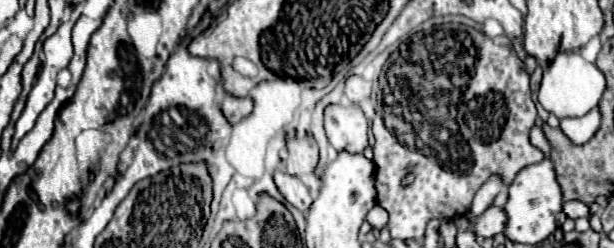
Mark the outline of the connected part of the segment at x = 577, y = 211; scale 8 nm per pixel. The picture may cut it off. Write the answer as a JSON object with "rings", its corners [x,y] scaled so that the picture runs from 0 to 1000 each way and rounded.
{"rings":[[[943,806],[920,815],[920,823],[917,823],[917,847],[920,847],[920,863],[923,863],[927,879],[933,879],[933,887],[940,887],[940,879],[946,879],[946,871],[959,871],[959,831],[950,823],[950,815],[943,815]]]}

